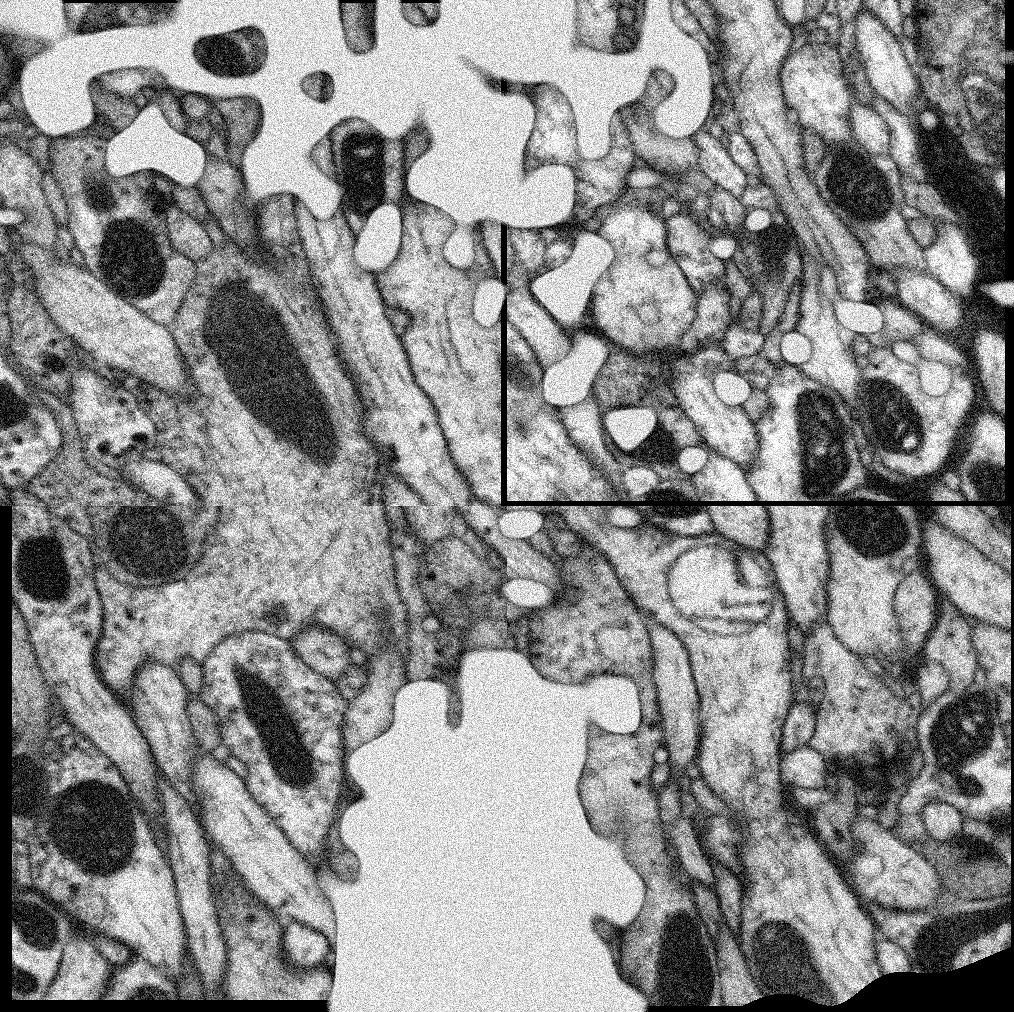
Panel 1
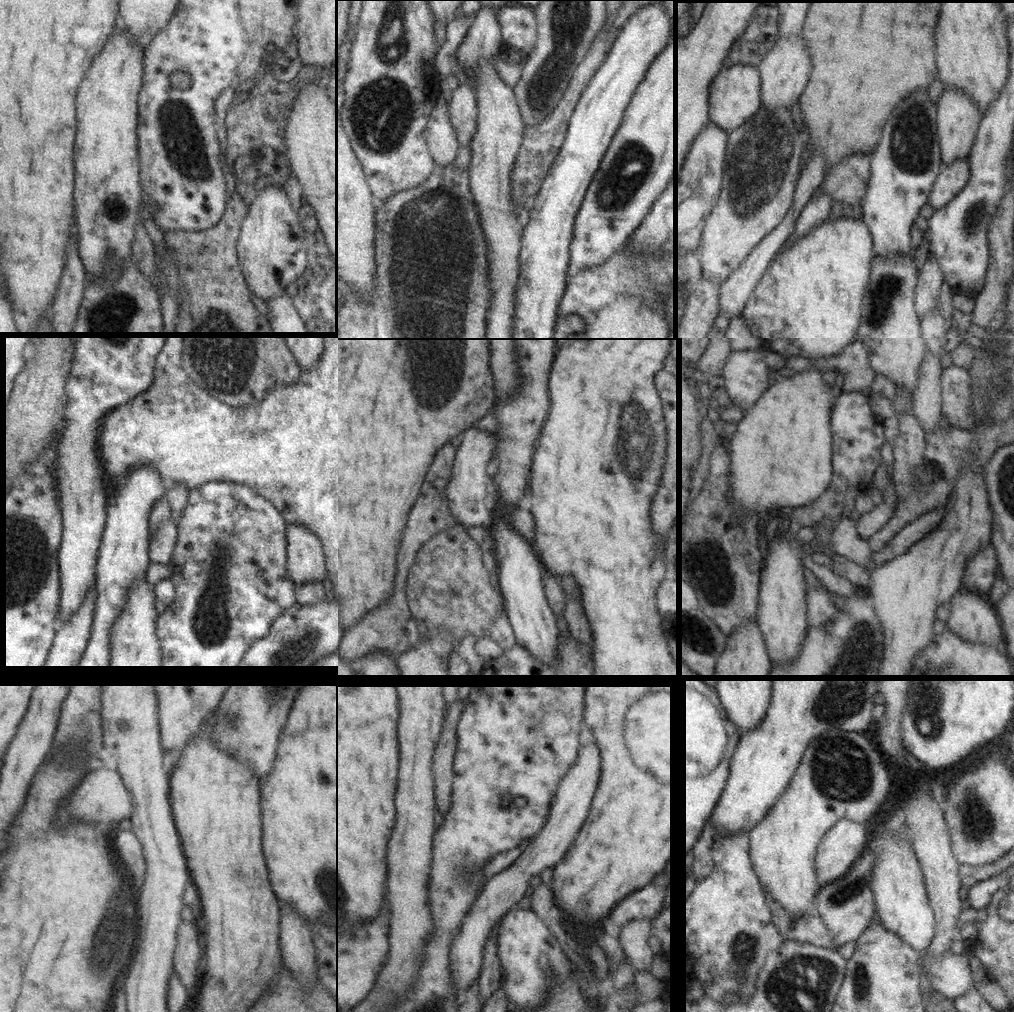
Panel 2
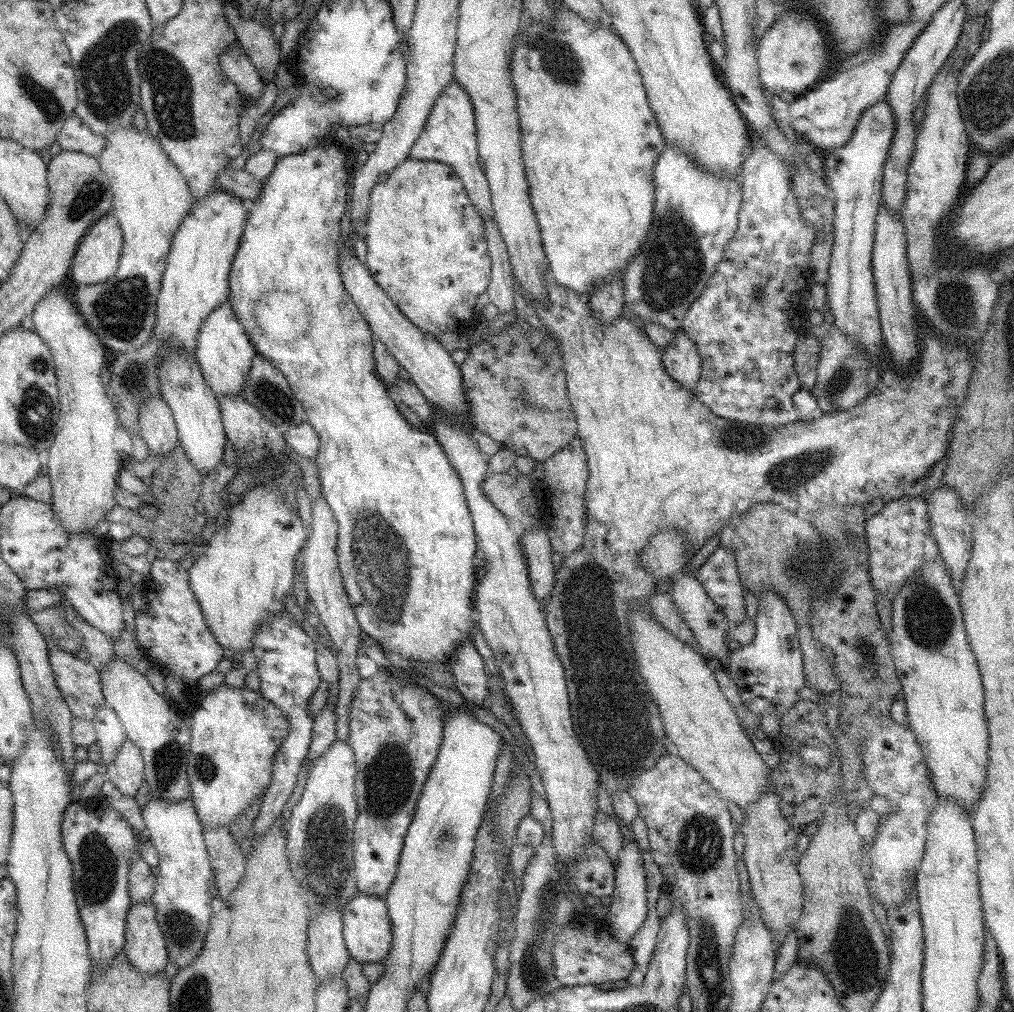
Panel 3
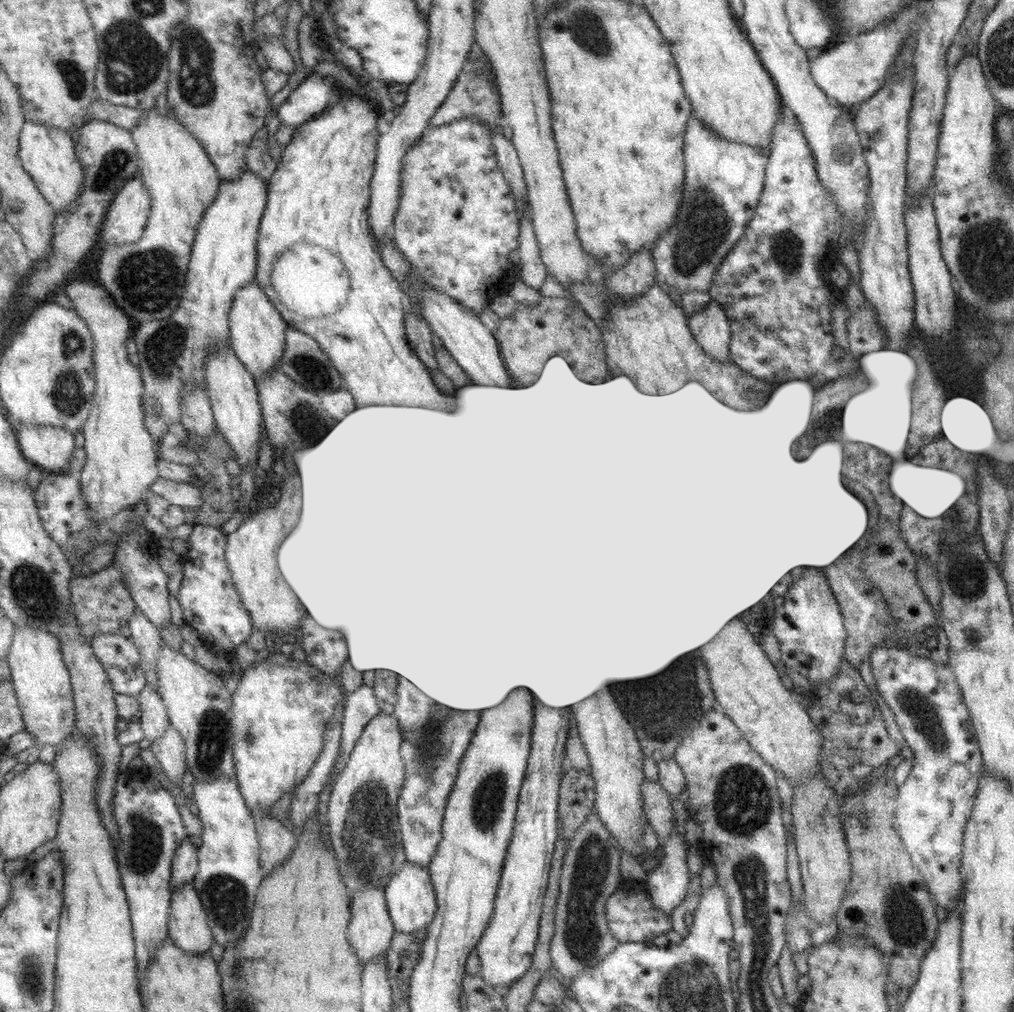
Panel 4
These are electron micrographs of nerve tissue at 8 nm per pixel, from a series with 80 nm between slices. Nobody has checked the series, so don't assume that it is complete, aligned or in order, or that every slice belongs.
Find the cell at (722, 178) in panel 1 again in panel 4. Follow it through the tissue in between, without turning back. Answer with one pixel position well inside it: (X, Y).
(144, 636)

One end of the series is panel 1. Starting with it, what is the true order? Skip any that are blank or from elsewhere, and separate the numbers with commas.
1, 2, 4, 3

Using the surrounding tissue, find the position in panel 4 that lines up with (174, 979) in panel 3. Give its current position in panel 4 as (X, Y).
(220, 948)

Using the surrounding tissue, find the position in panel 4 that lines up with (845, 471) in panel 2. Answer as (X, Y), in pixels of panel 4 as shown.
(213, 568)

